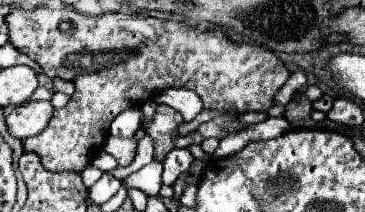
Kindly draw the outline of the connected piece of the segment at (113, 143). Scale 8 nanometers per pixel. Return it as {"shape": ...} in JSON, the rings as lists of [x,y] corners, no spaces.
{"shape":[[[108,136],[106,142],[102,144],[102,150],[114,156],[118,166],[128,166],[136,154],[136,140],[120,140],[120,138]]]}

